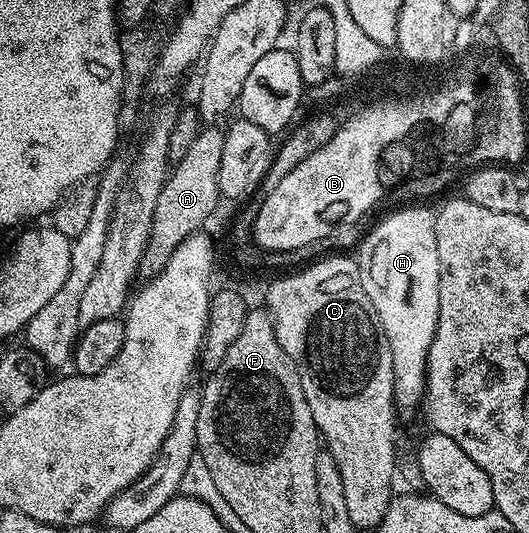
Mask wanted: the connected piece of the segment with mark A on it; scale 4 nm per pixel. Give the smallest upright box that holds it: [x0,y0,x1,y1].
[139,128,224,279]

